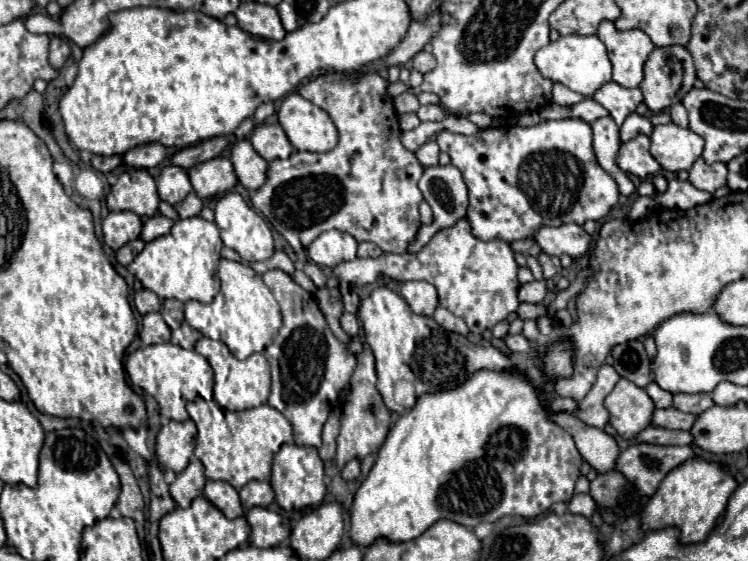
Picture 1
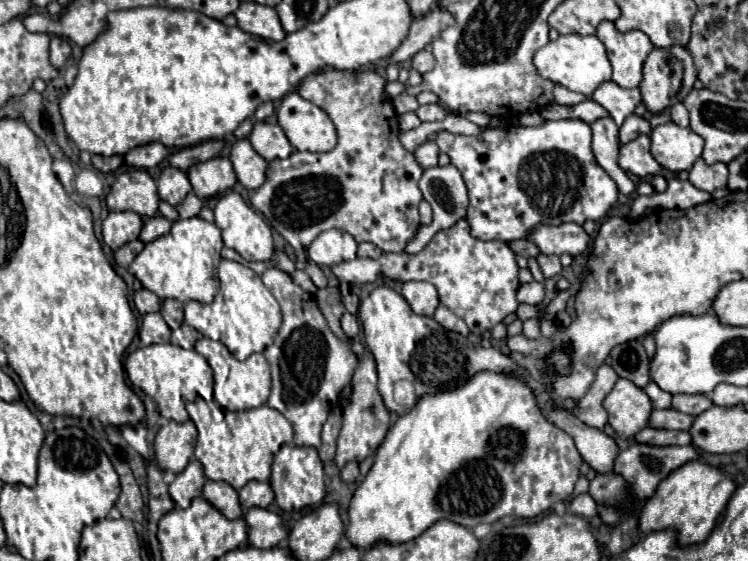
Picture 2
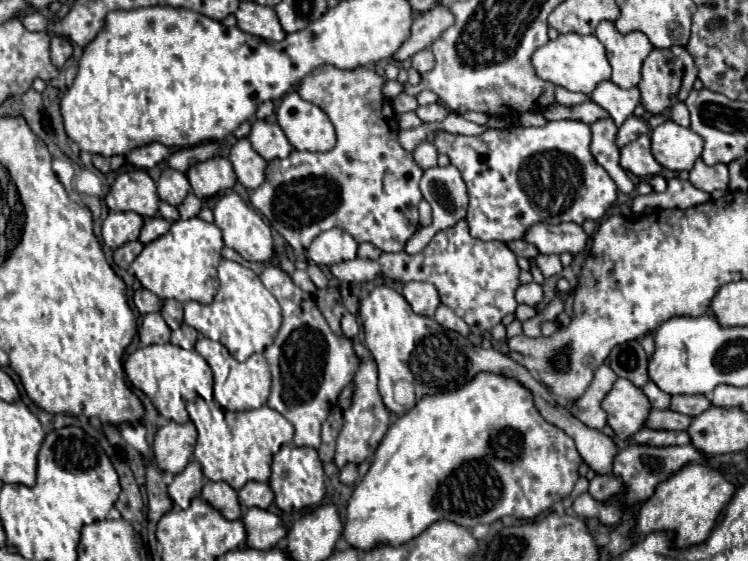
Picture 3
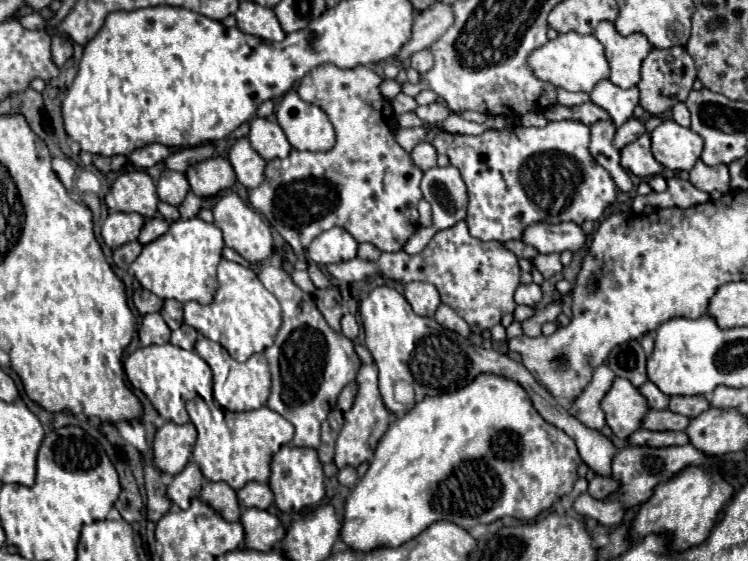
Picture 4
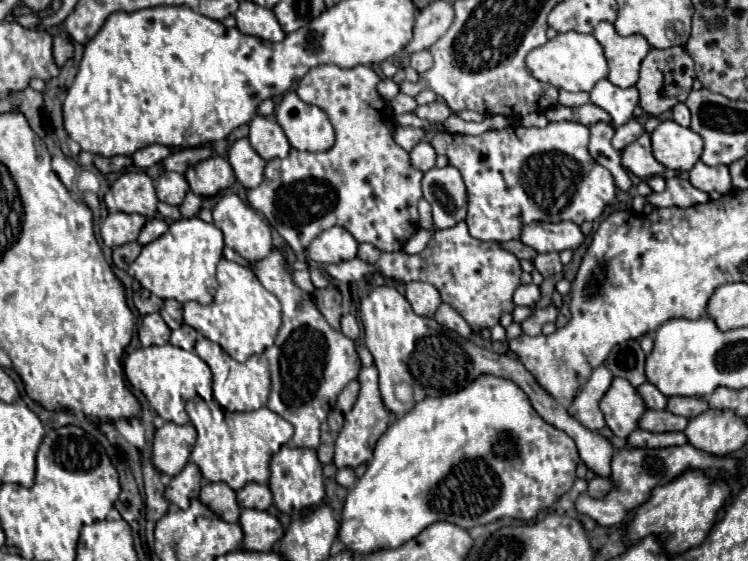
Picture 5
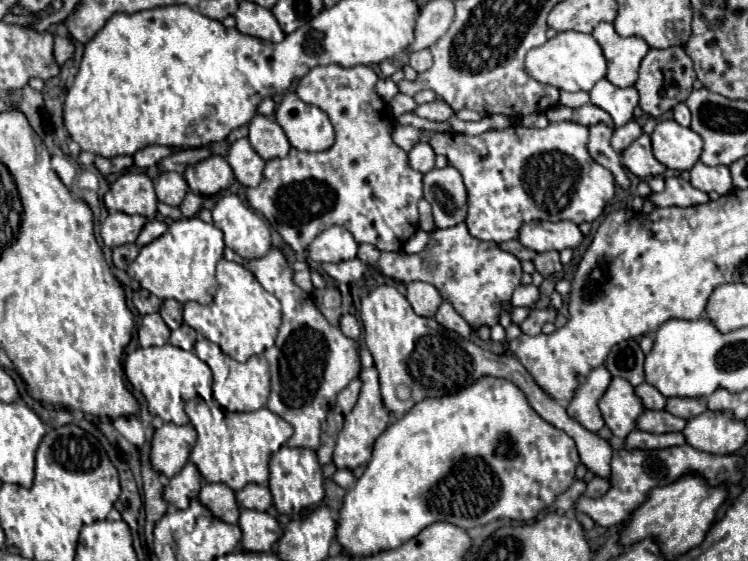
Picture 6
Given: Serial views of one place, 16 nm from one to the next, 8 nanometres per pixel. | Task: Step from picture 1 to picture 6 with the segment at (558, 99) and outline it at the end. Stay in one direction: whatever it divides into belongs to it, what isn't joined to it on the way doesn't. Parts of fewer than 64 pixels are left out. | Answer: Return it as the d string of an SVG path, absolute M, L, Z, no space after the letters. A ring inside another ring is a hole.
M562 92L562 104L568 108L580 108L590 102L590 96L586 92Z

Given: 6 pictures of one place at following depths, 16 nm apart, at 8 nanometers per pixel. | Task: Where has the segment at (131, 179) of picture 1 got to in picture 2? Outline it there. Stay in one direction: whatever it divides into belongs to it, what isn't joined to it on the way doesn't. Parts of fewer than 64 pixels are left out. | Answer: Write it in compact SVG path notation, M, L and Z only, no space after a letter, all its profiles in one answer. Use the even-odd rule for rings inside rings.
M126 170L118 176L106 196L110 211L136 212L142 218L152 218L158 214L158 192L152 176L146 170Z

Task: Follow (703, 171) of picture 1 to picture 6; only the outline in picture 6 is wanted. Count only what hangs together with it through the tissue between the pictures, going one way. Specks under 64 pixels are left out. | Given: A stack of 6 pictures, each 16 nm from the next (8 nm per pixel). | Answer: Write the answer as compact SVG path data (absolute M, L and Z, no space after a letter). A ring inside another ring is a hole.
M696 162L690 170L690 182L694 188L702 192L718 192L728 194L732 190L732 176L728 166L706 166L702 162Z

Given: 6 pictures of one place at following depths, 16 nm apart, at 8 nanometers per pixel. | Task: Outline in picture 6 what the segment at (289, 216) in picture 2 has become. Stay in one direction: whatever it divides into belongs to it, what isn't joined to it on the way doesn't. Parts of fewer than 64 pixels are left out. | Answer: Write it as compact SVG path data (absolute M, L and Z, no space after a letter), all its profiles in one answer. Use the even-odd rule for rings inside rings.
M328 64L312 68L312 72L298 82L296 94L306 104L318 106L328 114L336 130L334 146L324 152L300 152L292 148L286 158L268 160L264 168L264 180L256 188L246 190L250 206L266 216L272 228L292 246L298 260L306 260L304 254L310 242L334 224L344 226L358 244L368 242L386 252L402 250L406 240L418 230L422 174L410 166L408 154L392 140L392 112L376 92L378 80L378 74L368 66L342 68L338 64Z

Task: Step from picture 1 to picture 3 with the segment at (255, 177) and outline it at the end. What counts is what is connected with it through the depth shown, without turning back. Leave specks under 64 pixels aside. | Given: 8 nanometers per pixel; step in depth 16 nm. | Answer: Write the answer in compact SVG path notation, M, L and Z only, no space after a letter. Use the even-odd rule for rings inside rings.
M246 138L238 140L232 150L230 150L230 162L234 166L234 172L238 176L238 182L248 188L254 190L264 182L264 170L268 166L268 162L250 146L250 142Z

